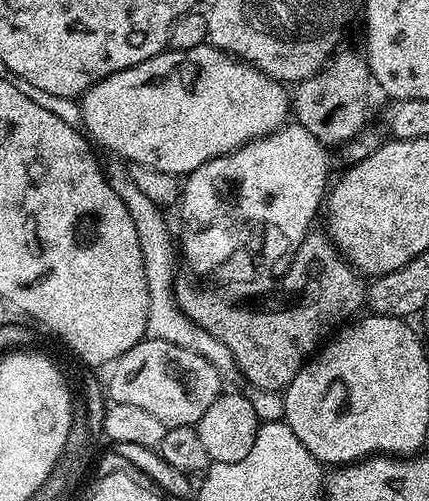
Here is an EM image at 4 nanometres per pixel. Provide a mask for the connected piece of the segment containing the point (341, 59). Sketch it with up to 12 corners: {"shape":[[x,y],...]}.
{"shape":[[341,49],[291,91],[296,122],[337,149],[367,127],[369,63]]}

